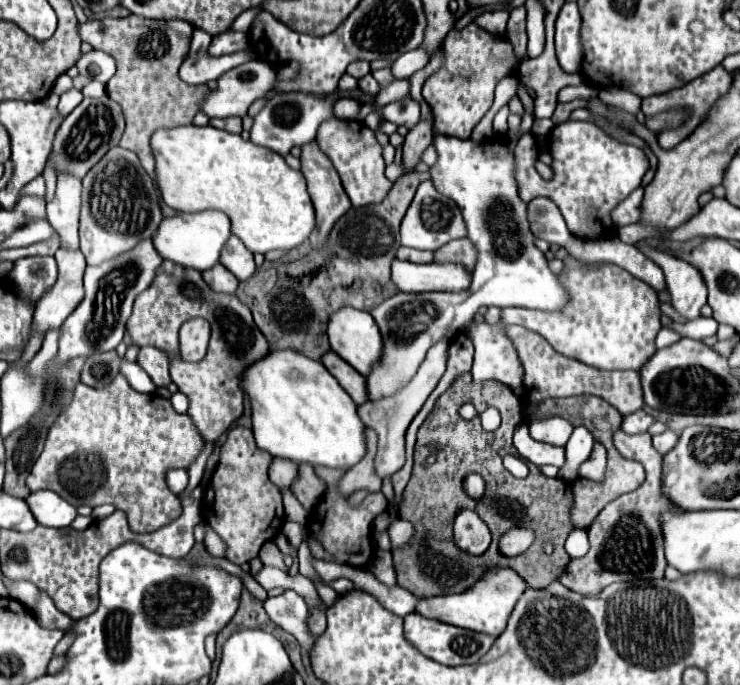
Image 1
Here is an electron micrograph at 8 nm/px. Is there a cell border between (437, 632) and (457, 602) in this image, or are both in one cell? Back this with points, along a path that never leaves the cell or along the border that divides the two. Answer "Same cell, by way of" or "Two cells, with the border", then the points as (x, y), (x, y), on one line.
Two cells, with the border (414, 612), (428, 619), (435, 619), (442, 623), (471, 629), (475, 632), (487, 633), (495, 638)

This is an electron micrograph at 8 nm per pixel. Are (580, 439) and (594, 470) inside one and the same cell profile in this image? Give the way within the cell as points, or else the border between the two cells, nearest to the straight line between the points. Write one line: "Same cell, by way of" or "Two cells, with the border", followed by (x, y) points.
Two cells, with the border (579, 476), (580, 465), (583, 464), (584, 461), (588, 460), (588, 457), (592, 452), (593, 446), (595, 445), (595, 442)

